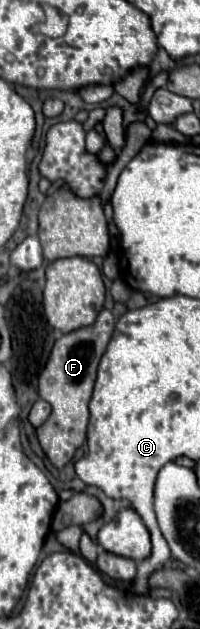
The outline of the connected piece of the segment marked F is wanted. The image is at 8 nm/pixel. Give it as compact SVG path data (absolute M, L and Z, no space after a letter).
M102 309L92 325L84 329L76 329L72 333L64 333L60 339L56 339L50 351L50 357L46 361L46 367L38 377L38 393L44 401L50 403L52 413L36 429L36 435L48 461L56 469L66 467L66 463L74 457L76 449L82 447L86 441L86 425L90 419L88 403L96 383L98 363L106 351L106 345L114 333L114 327L116 327L116 319L112 317L112 311Z

